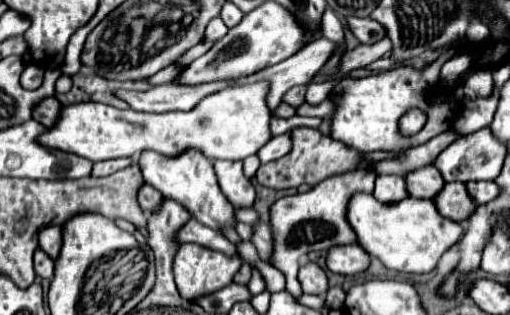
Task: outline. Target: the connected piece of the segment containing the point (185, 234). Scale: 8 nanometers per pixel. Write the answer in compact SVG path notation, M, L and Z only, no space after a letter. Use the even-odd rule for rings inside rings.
M190 218L180 228L180 232L176 236L176 242L178 244L196 243L203 247L212 248L212 250L220 250L224 254L236 254L236 246L232 242L228 242L214 228L208 228L204 224L200 224L196 218Z

